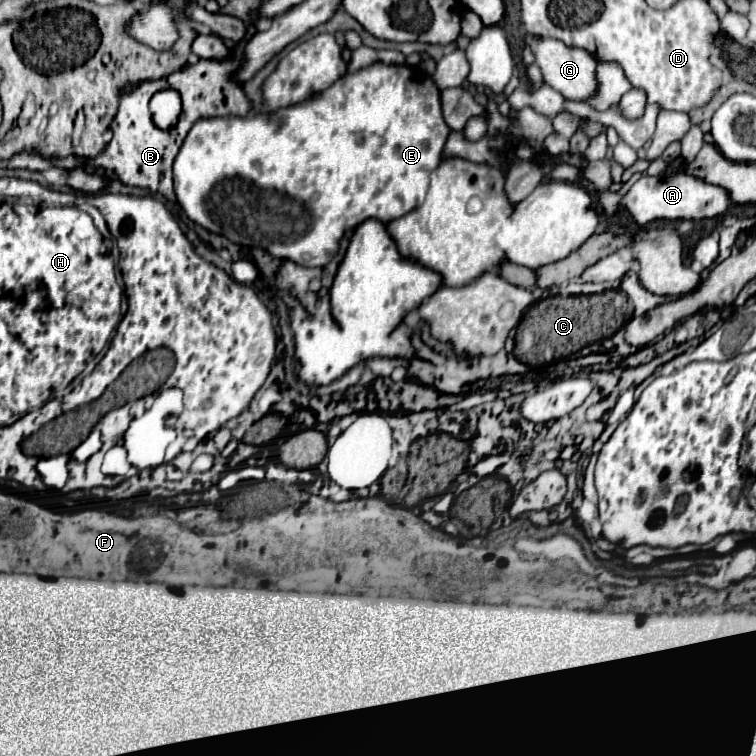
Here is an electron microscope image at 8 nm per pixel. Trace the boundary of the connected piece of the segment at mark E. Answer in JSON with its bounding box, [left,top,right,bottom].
[174,63,450,267]

